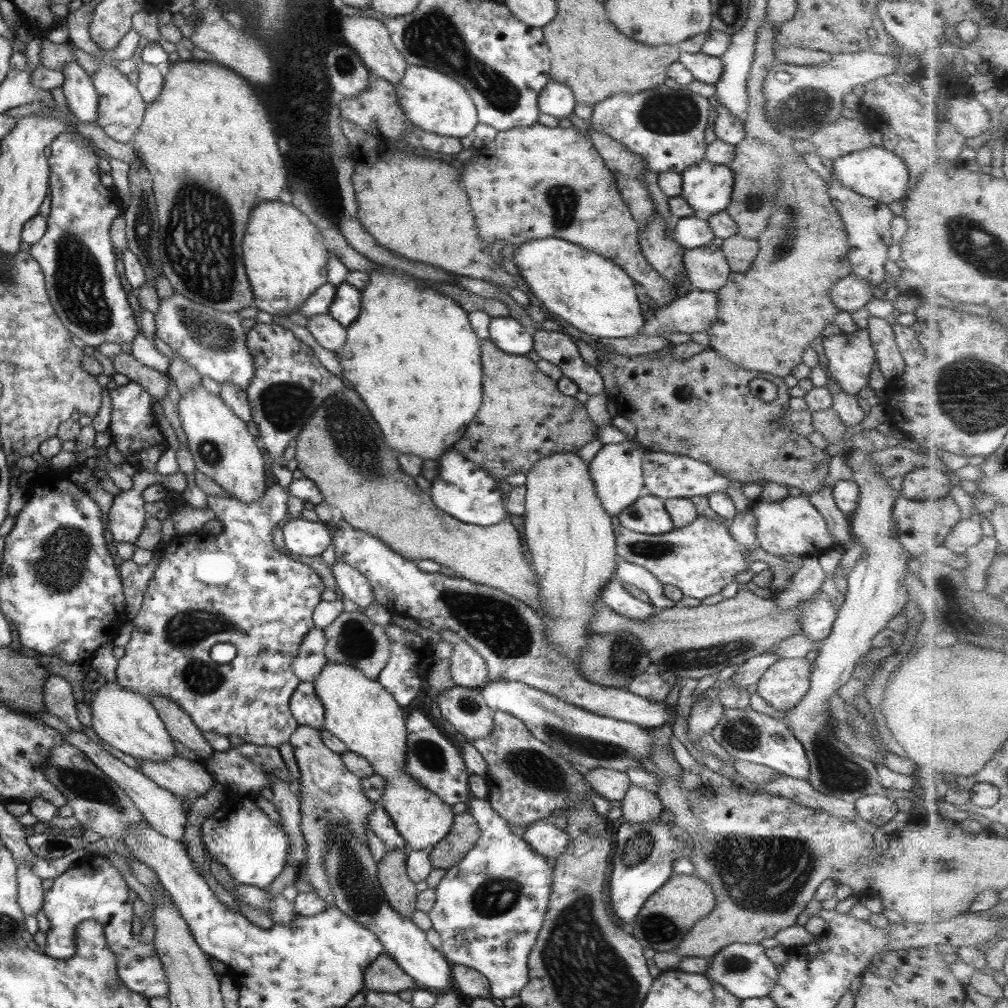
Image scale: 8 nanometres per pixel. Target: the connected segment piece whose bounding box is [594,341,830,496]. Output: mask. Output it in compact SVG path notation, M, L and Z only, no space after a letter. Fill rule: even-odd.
M595 341L595 344L603 348L603 351L596 351L597 363L594 366L601 375L603 391L615 403L617 415L623 416L635 427L635 440L641 449L693 458L709 464L720 476L743 485L766 481L795 486L805 496L821 489L829 480L830 456L825 450L817 450L806 438L777 428L777 423L773 423L773 426L770 424L788 410L789 387L783 383L783 378L742 369L711 348L686 359L676 359L667 353L655 356L653 353L622 355L599 341ZM758 376L771 379L777 387L777 396L769 403L749 393L749 380Z

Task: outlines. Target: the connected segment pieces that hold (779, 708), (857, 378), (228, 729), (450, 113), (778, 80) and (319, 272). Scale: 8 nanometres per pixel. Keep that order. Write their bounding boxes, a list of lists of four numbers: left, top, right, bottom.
[[756,658,811,716],[821,328,876,396],[115,481,324,749],[394,65,477,138],[761,49,898,140],[243,200,328,316]]

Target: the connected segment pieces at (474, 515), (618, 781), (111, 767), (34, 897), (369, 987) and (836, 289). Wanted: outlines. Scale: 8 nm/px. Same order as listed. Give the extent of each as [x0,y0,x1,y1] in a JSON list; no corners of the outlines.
[[428,448,508,527],[582,769,630,804],[62,730,186,842],[17,860,44,916],[363,953,414,993],[829,274,877,313]]

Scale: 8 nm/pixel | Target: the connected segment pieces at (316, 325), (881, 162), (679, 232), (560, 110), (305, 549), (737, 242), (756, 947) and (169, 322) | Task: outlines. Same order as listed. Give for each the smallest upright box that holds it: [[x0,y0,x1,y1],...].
[[306,313,345,351],[830,145,909,208],[671,215,714,249],[537,80,575,119],[281,519,332,556],[719,233,758,272],[703,943,777,1000],[154,292,253,390]]

